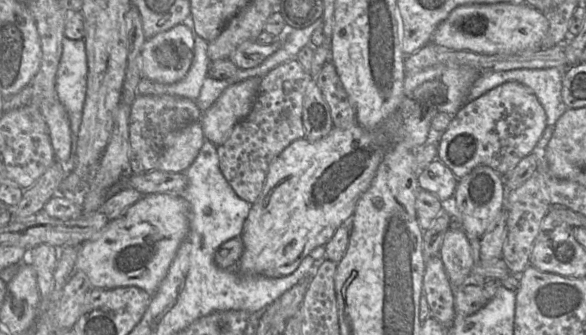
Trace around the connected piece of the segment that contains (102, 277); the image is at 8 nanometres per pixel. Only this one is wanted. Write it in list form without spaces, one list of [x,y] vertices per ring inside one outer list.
[[[182,194],[143,195],[118,218],[109,221],[98,235],[79,247],[75,271],[84,272],[93,288],[135,286],[152,298],[187,237],[189,227],[189,206]]]

